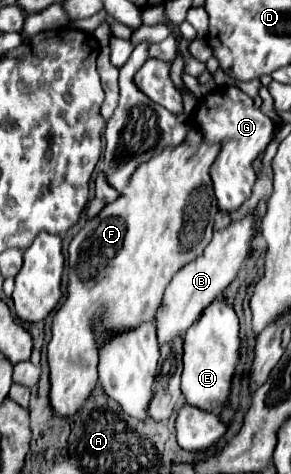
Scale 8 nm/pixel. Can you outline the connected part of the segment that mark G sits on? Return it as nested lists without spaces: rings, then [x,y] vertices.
[[[218,87],[204,99],[200,99],[194,113],[194,121],[204,133],[208,143],[220,143],[220,155],[210,167],[210,177],[214,183],[214,195],[222,211],[236,211],[250,197],[252,185],[256,181],[256,171],[252,167],[254,159],[266,149],[274,135],[274,121],[254,107],[252,97],[236,87]]]

